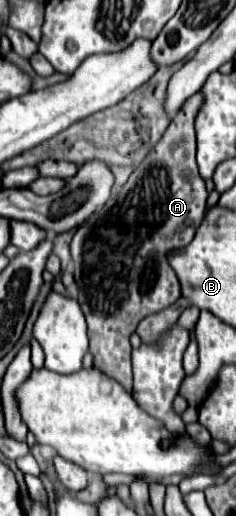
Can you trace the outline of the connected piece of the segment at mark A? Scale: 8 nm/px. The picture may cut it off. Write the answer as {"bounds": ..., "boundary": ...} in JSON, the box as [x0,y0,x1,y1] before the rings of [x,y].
{"bounds":[72,94,208,390],"boundary":[[[194,94],[188,98],[188,102],[184,102],[184,106],[180,108],[180,112],[172,118],[170,126],[166,128],[164,136],[158,140],[158,146],[156,150],[152,150],[144,162],[132,172],[132,176],[128,178],[128,182],[124,184],[122,192],[116,196],[116,198],[110,198],[108,204],[104,204],[98,212],[94,212],[74,234],[72,238],[72,260],[74,260],[74,276],[76,276],[76,286],[78,286],[78,304],[86,316],[86,322],[88,322],[88,338],[90,338],[90,354],[94,356],[94,366],[104,370],[106,376],[118,380],[120,384],[128,384],[128,390],[130,390],[130,378],[132,378],[132,366],[130,366],[130,352],[132,352],[132,346],[130,346],[130,336],[136,332],[136,326],[142,318],[150,316],[150,314],[156,314],[164,308],[168,308],[170,304],[174,304],[178,298],[180,298],[180,282],[174,274],[174,270],[170,268],[166,256],[168,252],[174,248],[174,246],[186,246],[192,238],[194,238],[194,232],[198,228],[198,222],[202,222],[204,218],[204,210],[206,210],[206,198],[208,198],[208,190],[206,190],[206,184],[204,184],[204,178],[198,174],[198,166],[196,166],[196,136],[194,136],[194,118],[196,118],[196,112],[198,108],[202,106],[202,96],[200,94]]]}

